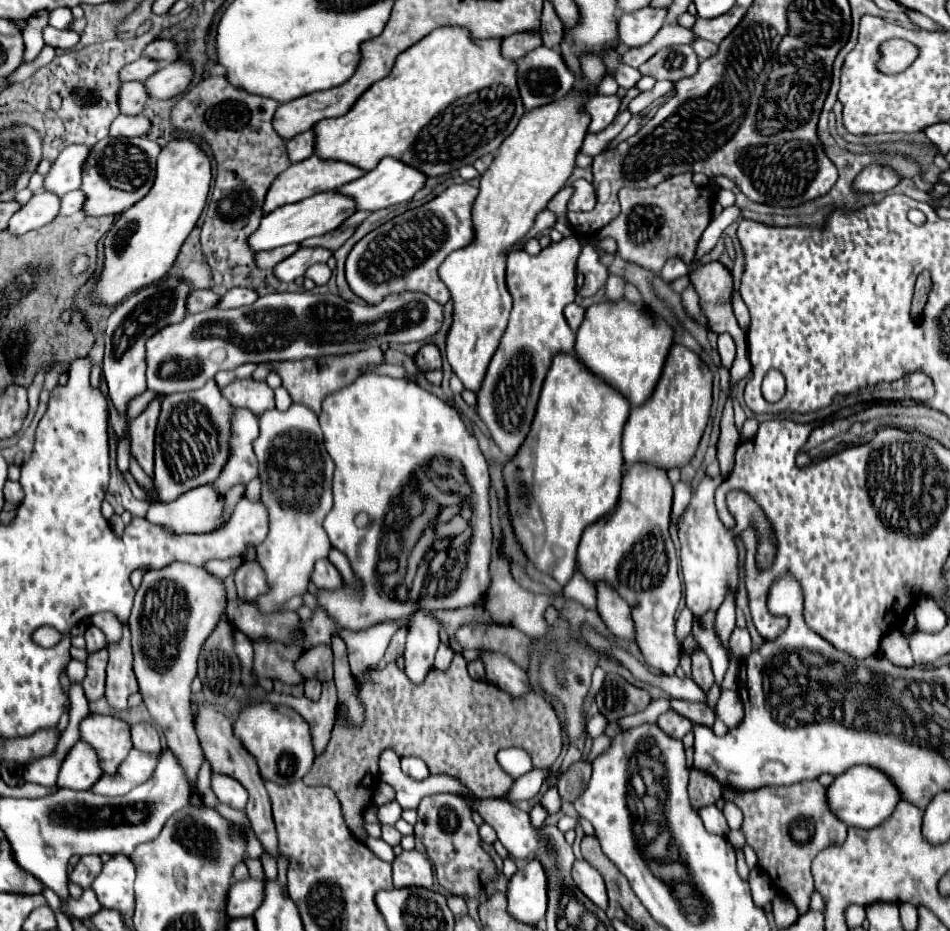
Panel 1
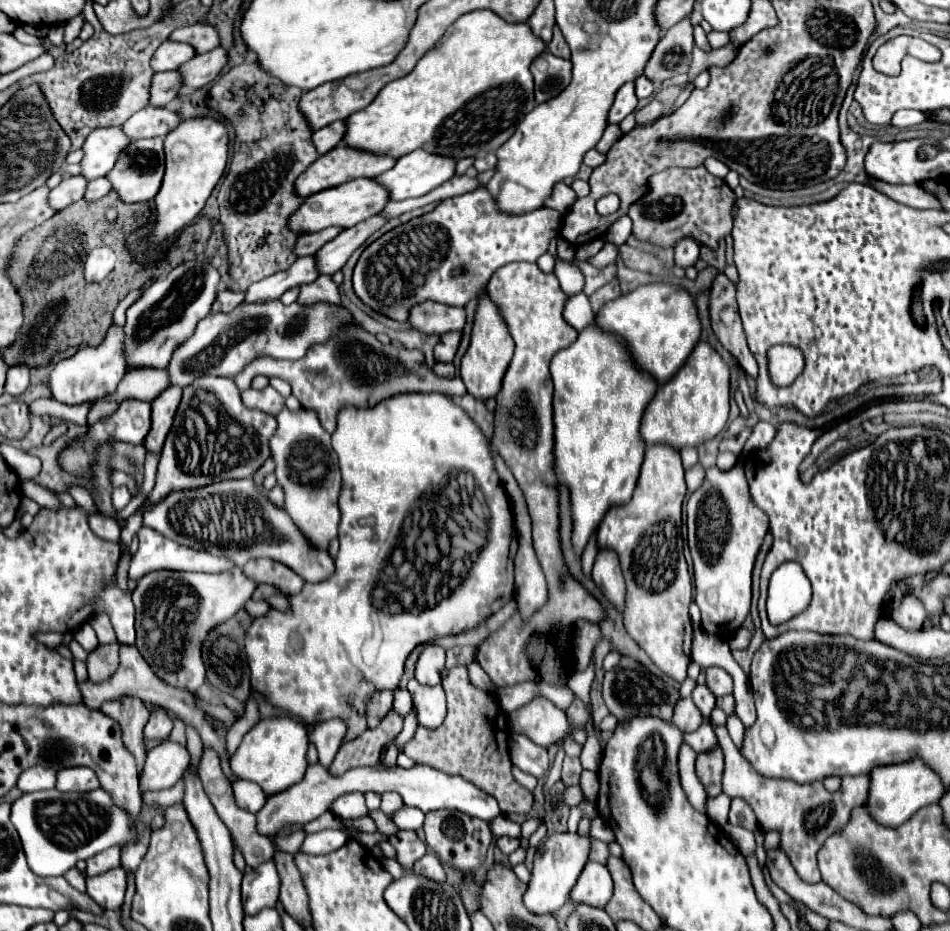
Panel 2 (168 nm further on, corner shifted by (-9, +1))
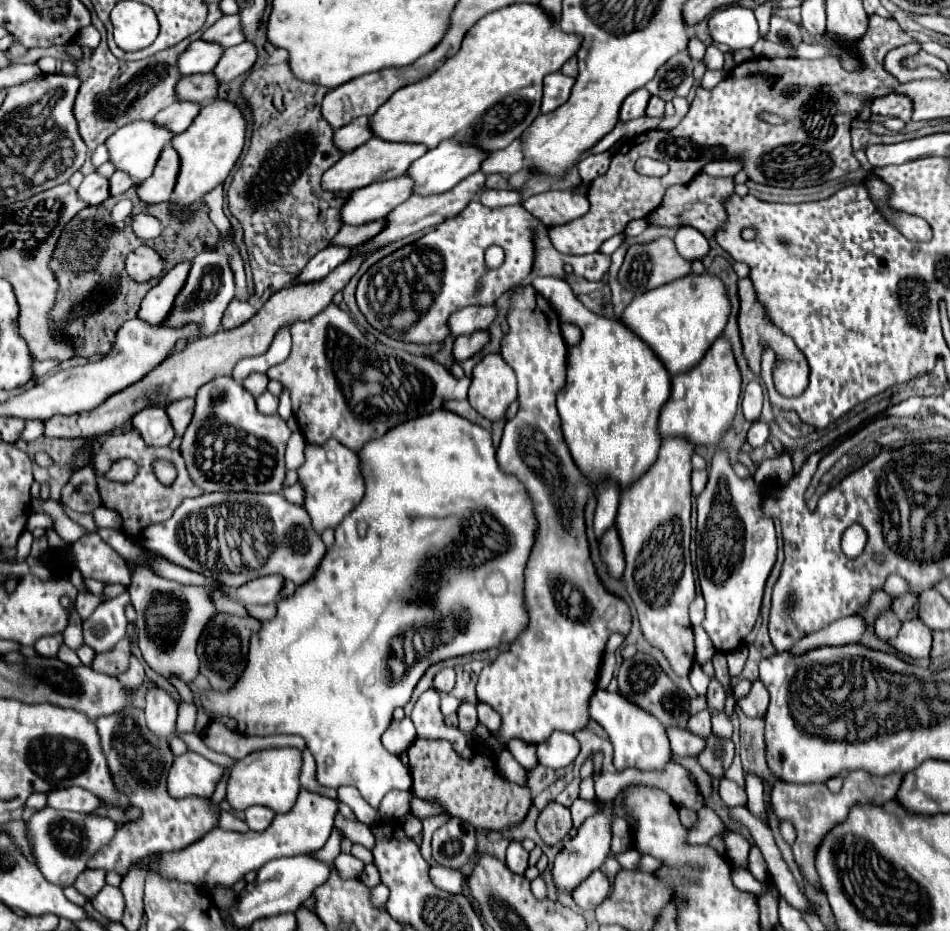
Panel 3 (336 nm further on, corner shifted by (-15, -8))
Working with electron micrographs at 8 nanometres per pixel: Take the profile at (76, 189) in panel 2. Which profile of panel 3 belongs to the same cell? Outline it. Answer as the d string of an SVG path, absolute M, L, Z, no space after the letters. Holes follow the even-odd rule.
M90 173L90 175L86 175L78 193L88 205L100 205L102 201L106 201L110 197L108 187L110 187L110 183L108 183L106 177L102 177L98 173Z

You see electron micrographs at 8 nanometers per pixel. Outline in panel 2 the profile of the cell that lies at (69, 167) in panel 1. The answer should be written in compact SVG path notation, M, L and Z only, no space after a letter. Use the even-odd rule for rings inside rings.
M96 128L88 134L82 146L82 176L90 182L104 176L118 158L118 152L126 150L130 138L122 132L122 128Z

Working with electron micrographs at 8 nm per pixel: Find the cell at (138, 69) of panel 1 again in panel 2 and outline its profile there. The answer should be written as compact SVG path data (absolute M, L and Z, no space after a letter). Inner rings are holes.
M166 40L154 52L150 66L154 72L168 72L168 70L176 70L180 64L188 62L192 56L194 56L194 48L190 48L188 44L178 44L178 42Z

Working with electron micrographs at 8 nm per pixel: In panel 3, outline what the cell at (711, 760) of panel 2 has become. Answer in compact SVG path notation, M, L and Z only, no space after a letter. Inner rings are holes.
M710 735L706 739L706 747L698 755L698 763L710 777L724 777L724 771L730 767L734 757L734 743L730 739Z

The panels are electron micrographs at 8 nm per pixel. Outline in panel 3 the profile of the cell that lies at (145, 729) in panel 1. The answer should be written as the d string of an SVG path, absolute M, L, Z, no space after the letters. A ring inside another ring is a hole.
M154 687L146 691L146 723L160 737L172 737L176 731L176 701L168 691Z

